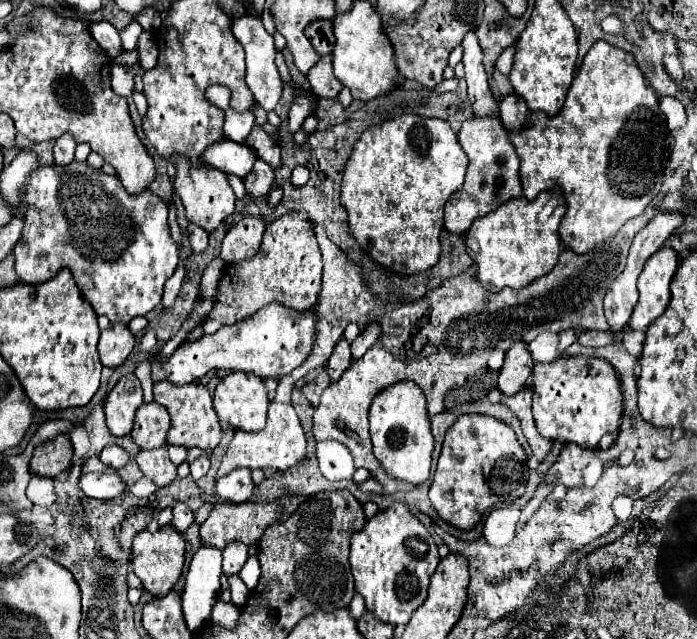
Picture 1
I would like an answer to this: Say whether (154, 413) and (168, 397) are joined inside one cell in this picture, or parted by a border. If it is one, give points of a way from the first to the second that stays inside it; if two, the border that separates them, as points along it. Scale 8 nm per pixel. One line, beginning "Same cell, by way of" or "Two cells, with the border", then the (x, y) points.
Two cells, with the border (155, 400), (157, 403), (159, 403), (159, 405), (163, 405), (163, 407), (167, 409), (170, 415), (171, 428), (169, 429), (167, 435), (166, 444)

